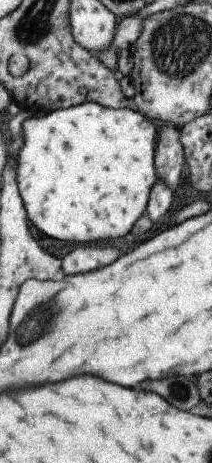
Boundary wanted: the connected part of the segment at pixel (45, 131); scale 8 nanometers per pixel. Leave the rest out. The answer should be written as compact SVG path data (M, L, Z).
M86 102L71 108L60 108L50 112L47 116L38 118L36 115L29 116L24 121L25 144L19 157L18 181L19 190L25 203L28 217L31 223L42 233L54 239L70 241L70 243L96 243L102 239L116 239L124 237L135 221L145 213L148 194L157 179L154 165L154 139L157 138L157 130L142 114L130 108L106 108L96 102Z

